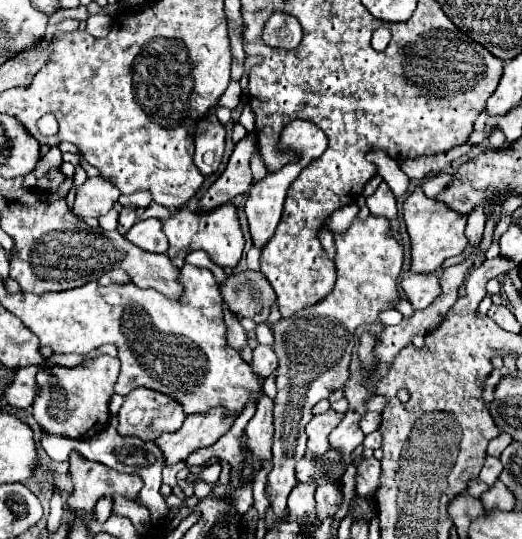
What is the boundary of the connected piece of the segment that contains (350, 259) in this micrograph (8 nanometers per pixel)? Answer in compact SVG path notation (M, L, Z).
M370 215L366 221L354 219L352 227L346 233L334 235L336 241L336 271L338 279L334 285L334 291L322 299L322 303L316 303L314 307L306 307L298 311L298 315L292 315L290 319L282 319L276 325L270 325L274 331L274 349L278 355L278 395L274 399L274 469L268 475L268 499L274 507L274 513L278 519L286 513L286 497L290 495L292 487L296 485L296 463L304 457L306 451L306 431L304 427L314 417L312 407L322 401L324 397L330 397L332 391L344 389L346 381L350 379L350 353L354 347L354 331L358 325L366 323L380 323L380 311L392 309L400 303L398 293L398 277L402 273L404 263L404 247L390 235L386 235L386 227L390 227L388 219Z

